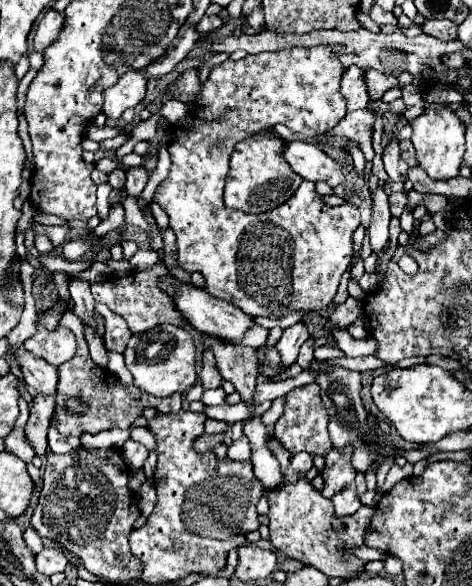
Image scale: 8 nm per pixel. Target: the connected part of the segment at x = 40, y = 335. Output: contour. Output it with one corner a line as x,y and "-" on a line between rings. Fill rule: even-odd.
38,310
36,312
38,332
24,342
24,348
30,354
34,354
36,358
42,358
52,366
60,366
60,364
64,364
66,360
70,360
74,356
76,338
68,328
64,328
60,324
54,330
48,330
42,324
44,316
46,316
46,310

